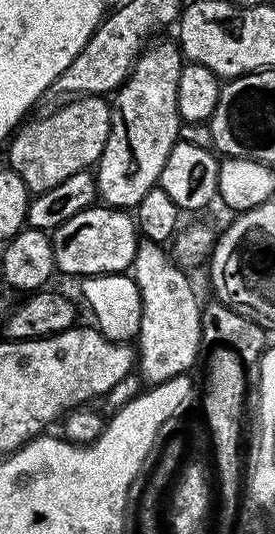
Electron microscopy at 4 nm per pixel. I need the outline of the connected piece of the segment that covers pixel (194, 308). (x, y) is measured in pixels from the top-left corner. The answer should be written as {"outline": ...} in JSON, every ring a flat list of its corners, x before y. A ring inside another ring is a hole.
{"outline":[[140,237,131,269,132,281,137,284,142,300,137,372,151,386,188,373,197,360,203,341,201,301,186,276,188,273,164,250,160,243]]}

